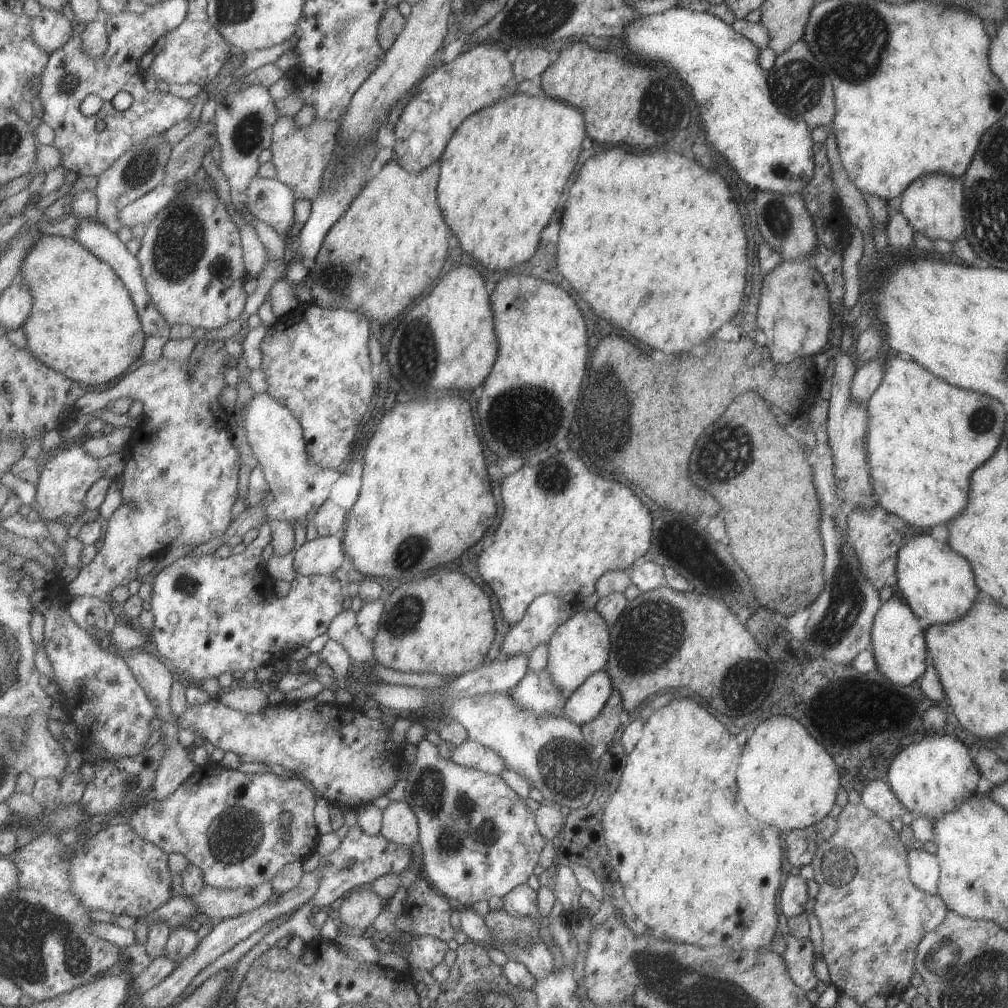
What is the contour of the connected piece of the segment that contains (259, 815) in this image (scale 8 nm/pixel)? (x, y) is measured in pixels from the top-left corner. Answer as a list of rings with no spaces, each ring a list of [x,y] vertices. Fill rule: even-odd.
[[[209,763],[201,765],[169,798],[153,799],[137,809],[129,823],[145,840],[162,847],[168,854],[181,853],[201,868],[207,887],[225,890],[256,887],[271,883],[287,864],[303,862],[317,852],[321,836],[315,824],[317,799],[309,785],[299,778],[283,778],[272,772],[244,774],[219,763]],[[285,812],[291,814],[291,822],[283,827],[281,814]],[[285,830],[289,834],[287,840],[283,838]]]

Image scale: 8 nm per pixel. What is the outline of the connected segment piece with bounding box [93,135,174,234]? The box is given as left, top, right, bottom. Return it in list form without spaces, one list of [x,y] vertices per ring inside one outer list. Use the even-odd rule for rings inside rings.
[[[163,135],[155,136],[151,140],[145,140],[143,144],[137,144],[129,152],[125,152],[120,159],[117,159],[103,174],[98,178],[98,185],[93,190],[98,199],[98,208],[96,218],[105,226],[111,229],[111,232],[119,234],[125,224],[121,222],[121,210],[125,210],[129,204],[148,195],[158,186],[166,183],[165,168],[168,166],[171,158],[173,144],[169,144]]]

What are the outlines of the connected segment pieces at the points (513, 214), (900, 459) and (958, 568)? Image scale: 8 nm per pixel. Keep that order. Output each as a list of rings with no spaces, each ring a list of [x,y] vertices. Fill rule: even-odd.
[[[513,94],[495,106],[475,112],[457,128],[442,156],[438,186],[445,220],[469,254],[491,270],[511,270],[521,262],[535,260],[541,244],[541,232],[553,218],[567,182],[577,168],[577,156],[585,136],[583,113],[572,104],[547,94]]]
[[[898,354],[882,363],[881,382],[866,402],[864,449],[870,484],[877,503],[888,513],[919,530],[927,530],[963,512],[969,492],[969,474],[995,452],[1005,426],[1005,410],[997,400],[985,394],[949,386],[911,358]]]
[[[914,534],[903,542],[897,550],[895,558],[895,572],[897,577],[896,586],[901,592],[905,604],[917,618],[922,618],[927,624],[949,624],[953,620],[959,620],[975,602],[978,588],[975,584],[975,577],[969,562],[956,552],[945,542],[942,543],[931,537],[931,534]]]

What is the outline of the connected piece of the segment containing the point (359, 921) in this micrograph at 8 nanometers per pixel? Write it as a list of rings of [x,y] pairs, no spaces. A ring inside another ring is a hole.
[[[363,888],[344,898],[335,917],[350,931],[367,934],[382,908],[384,901],[379,894],[373,888]]]

